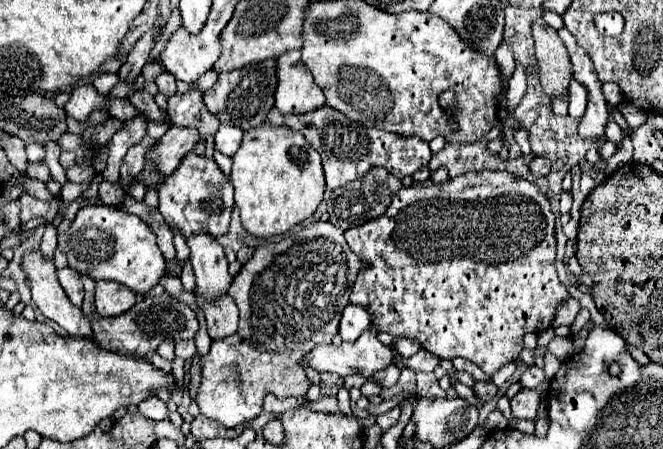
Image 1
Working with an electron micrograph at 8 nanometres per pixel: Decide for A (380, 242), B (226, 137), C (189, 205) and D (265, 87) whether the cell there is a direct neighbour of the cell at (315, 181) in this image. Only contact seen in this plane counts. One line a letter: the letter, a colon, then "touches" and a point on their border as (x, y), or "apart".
A: apart
B: touches (239, 146)
C: touches (233, 190)
D: touches (254, 126)

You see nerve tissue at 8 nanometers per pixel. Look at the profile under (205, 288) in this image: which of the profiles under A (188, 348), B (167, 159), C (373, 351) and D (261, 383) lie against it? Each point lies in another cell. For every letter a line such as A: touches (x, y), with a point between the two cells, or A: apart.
A: apart
B: apart
C: apart
D: touches (230, 285)

